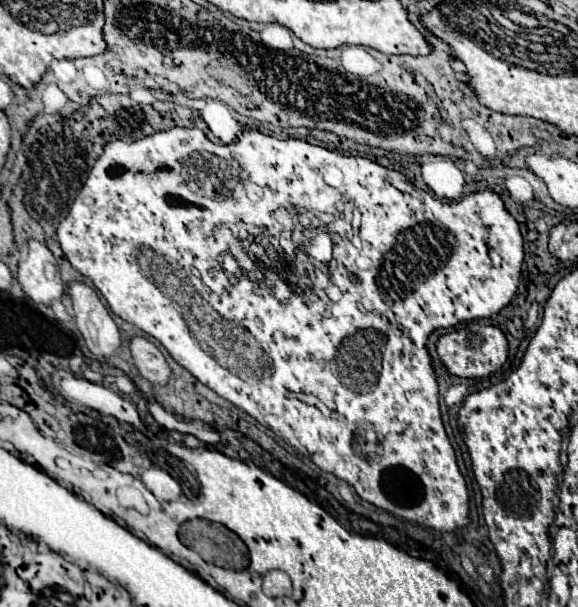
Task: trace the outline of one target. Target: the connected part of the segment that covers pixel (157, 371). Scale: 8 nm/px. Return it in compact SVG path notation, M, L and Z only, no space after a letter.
M135 336L131 340L129 348L131 348L133 362L143 378L147 378L153 384L161 384L161 386L165 386L169 382L171 368L167 364L165 356L161 354L161 350L153 342L149 342L143 336Z

